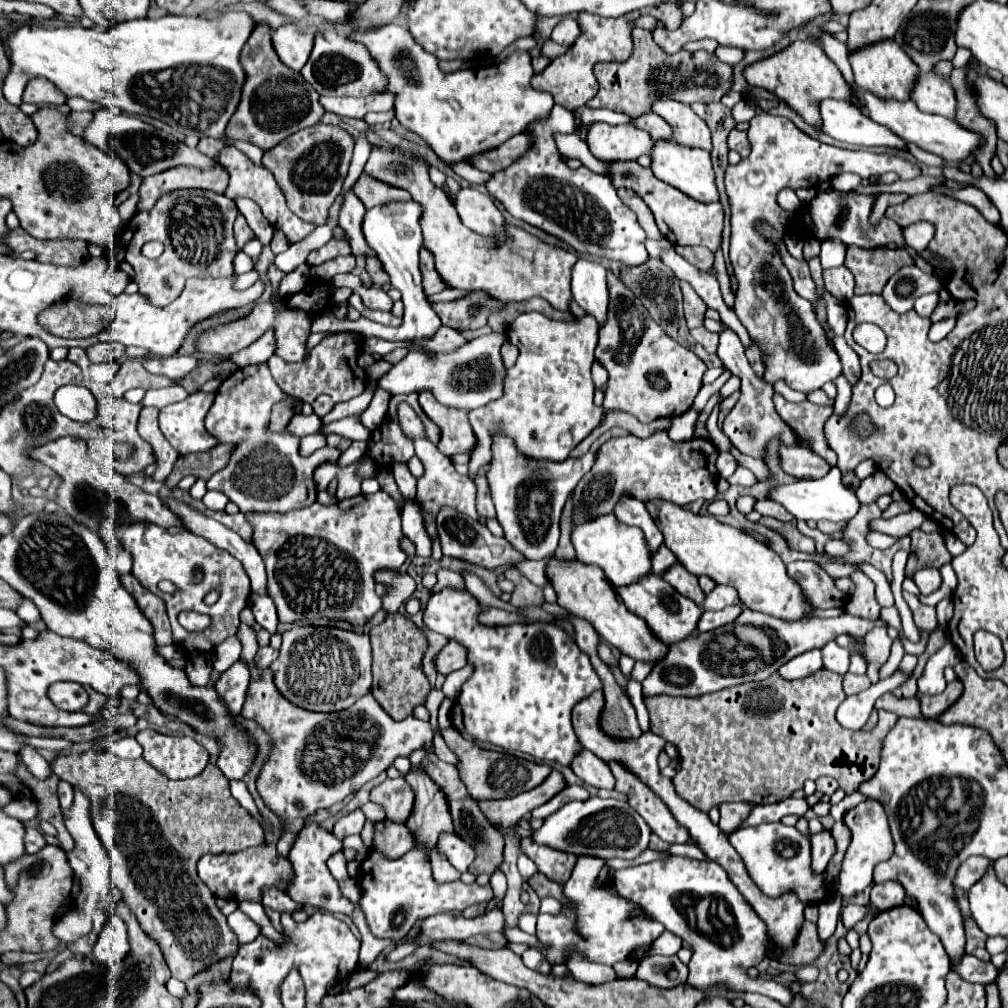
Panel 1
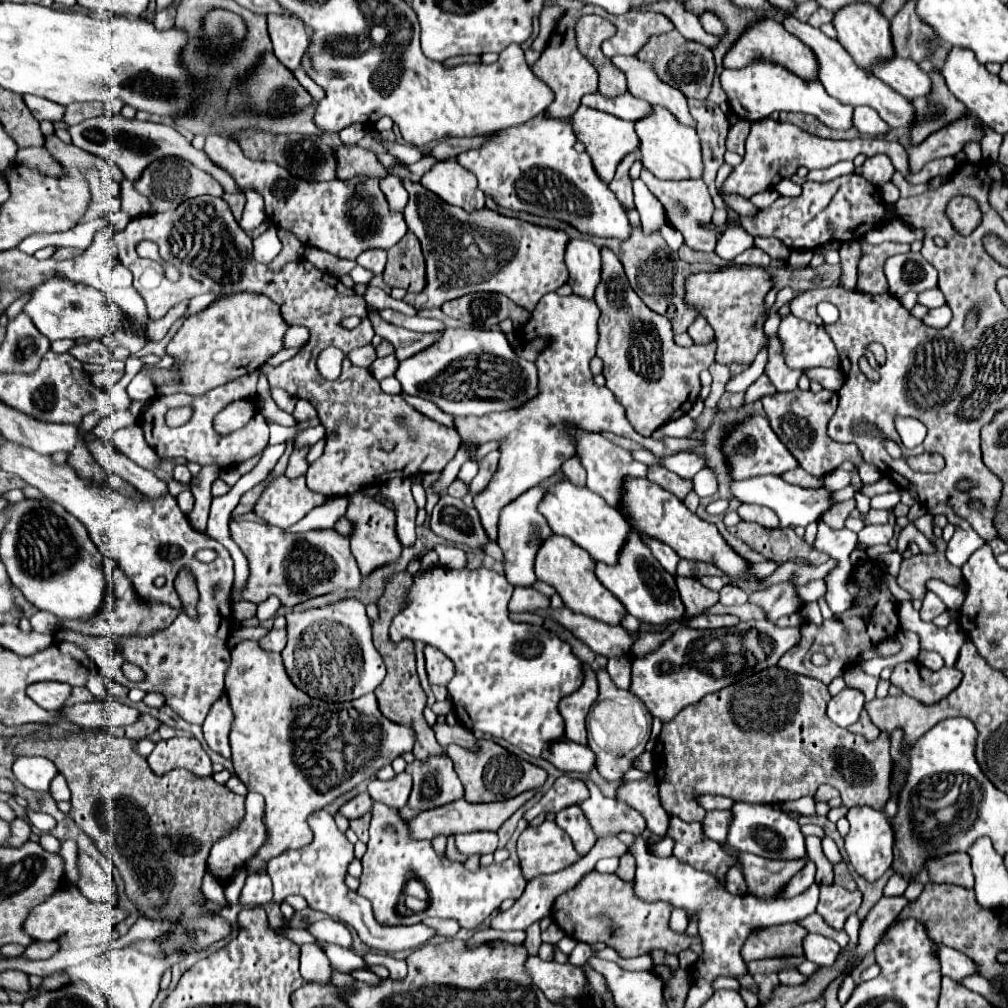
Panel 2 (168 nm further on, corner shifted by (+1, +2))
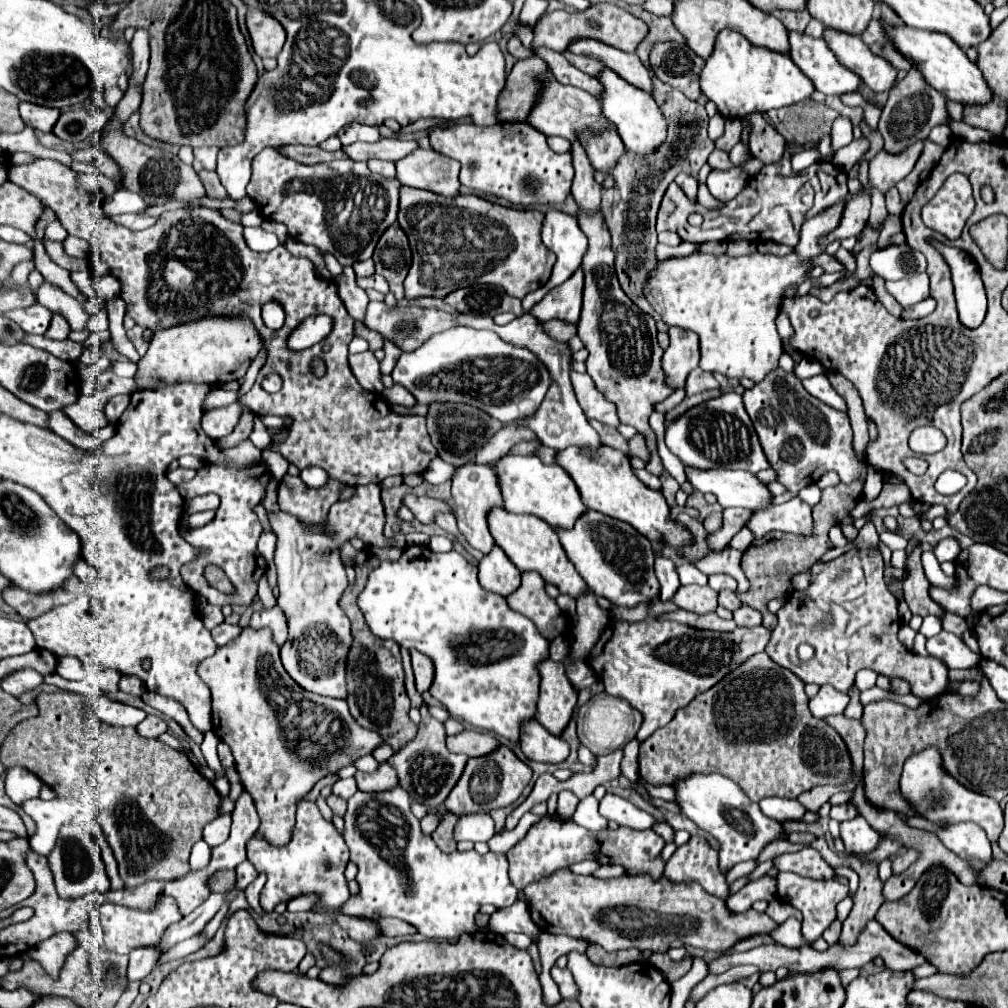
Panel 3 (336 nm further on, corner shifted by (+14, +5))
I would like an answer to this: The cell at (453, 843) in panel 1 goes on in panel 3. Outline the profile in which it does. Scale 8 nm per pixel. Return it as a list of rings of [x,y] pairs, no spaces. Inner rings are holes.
[[[478,814],[478,816],[460,816],[454,838],[470,840],[470,842],[488,842],[494,836],[494,820],[490,814]]]

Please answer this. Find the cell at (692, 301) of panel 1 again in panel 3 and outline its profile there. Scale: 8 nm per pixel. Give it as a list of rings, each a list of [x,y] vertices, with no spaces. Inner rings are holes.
[[[670,328],[668,334],[670,346],[662,356],[662,370],[666,374],[666,384],[680,390],[684,388],[688,374],[698,366],[698,336],[678,328]]]

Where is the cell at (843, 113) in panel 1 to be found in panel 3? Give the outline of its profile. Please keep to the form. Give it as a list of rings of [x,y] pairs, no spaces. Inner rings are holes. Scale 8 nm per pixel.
[[[734,30],[718,32],[714,50],[702,70],[700,86],[708,100],[712,100],[718,106],[718,112],[726,118],[744,118],[752,112],[792,106],[804,98],[810,98],[814,92],[814,84],[810,84],[788,54],[754,46]]]

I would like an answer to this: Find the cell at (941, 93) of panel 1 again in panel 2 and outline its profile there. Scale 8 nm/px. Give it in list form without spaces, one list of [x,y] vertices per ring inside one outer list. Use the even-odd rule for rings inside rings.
[[[891,59],[887,63],[879,63],[873,75],[885,81],[891,89],[907,97],[909,101],[917,97],[929,97],[933,91],[933,83],[929,73],[925,73],[915,61],[911,59]]]

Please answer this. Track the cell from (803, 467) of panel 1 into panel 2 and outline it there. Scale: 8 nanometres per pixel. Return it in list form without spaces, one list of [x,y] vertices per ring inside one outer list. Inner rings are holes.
[[[751,417],[743,425],[735,427],[725,437],[723,451],[725,451],[727,459],[729,459],[729,465],[733,469],[731,471],[731,477],[735,481],[749,479],[749,477],[757,477],[757,475],[783,475],[785,471],[791,471],[791,469],[799,467],[797,459],[779,441],[779,437],[773,433],[773,429],[769,427],[769,421],[765,417]]]

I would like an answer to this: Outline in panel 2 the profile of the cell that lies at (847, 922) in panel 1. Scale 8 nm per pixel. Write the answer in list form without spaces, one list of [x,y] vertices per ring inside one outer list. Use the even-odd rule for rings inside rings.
[[[823,885],[821,887],[821,897],[817,905],[817,913],[833,927],[833,929],[843,929],[847,917],[855,913],[861,905],[861,893],[855,891],[845,891],[839,885]]]

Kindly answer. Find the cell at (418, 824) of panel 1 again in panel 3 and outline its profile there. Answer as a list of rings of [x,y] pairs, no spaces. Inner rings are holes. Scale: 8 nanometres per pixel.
[[[422,702],[420,712],[422,712],[422,722],[418,726],[418,736],[412,742],[408,742],[406,746],[402,746],[398,752],[394,752],[388,762],[398,772],[398,784],[402,788],[406,788],[406,792],[410,792],[414,802],[426,804],[430,808],[438,808],[444,804],[450,790],[456,786],[456,782],[466,766],[468,756],[452,754],[446,748],[444,722],[438,722],[436,718],[430,716],[426,702]]]

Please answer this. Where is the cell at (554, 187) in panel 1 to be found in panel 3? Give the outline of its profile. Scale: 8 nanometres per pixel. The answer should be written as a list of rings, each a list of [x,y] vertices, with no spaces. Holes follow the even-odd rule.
[[[454,124],[446,128],[428,130],[430,146],[460,162],[460,182],[476,192],[504,198],[516,206],[532,204],[560,204],[570,192],[572,156],[556,154],[546,144],[542,132],[534,132],[530,124]]]

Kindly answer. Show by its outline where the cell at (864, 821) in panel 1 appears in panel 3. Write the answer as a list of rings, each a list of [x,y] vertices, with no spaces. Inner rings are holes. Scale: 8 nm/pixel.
[[[862,816],[842,822],[840,832],[842,832],[842,842],[844,842],[848,854],[854,852],[854,854],[868,856],[870,852],[876,850],[878,842],[880,842],[880,834],[870,824],[866,824],[866,820]]]

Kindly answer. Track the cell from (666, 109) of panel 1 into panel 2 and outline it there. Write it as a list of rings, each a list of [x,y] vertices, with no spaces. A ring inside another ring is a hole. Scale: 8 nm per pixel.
[[[617,55],[611,59],[621,71],[625,71],[627,75],[627,85],[629,85],[629,93],[651,103],[651,105],[661,105],[665,109],[671,111],[671,115],[687,125],[687,127],[697,127],[695,119],[691,117],[689,109],[687,109],[687,99],[685,95],[663,83],[659,77],[655,77],[655,71],[649,63],[643,63],[635,57],[625,57],[625,55]]]

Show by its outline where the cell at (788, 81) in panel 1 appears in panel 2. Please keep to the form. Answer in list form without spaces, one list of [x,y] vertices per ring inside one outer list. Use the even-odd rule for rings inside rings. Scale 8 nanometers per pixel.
[[[765,19],[765,21],[759,21],[755,25],[751,25],[743,35],[741,39],[733,45],[733,49],[725,55],[723,59],[723,65],[727,69],[743,69],[751,63],[755,63],[757,59],[765,59],[765,61],[771,61],[771,63],[777,63],[781,67],[785,67],[787,71],[791,71],[793,75],[801,77],[801,79],[807,79],[807,81],[817,81],[819,77],[819,63],[813,55],[813,51],[801,43],[795,35],[787,33],[783,29],[783,25],[779,21],[773,21],[773,19]]]

